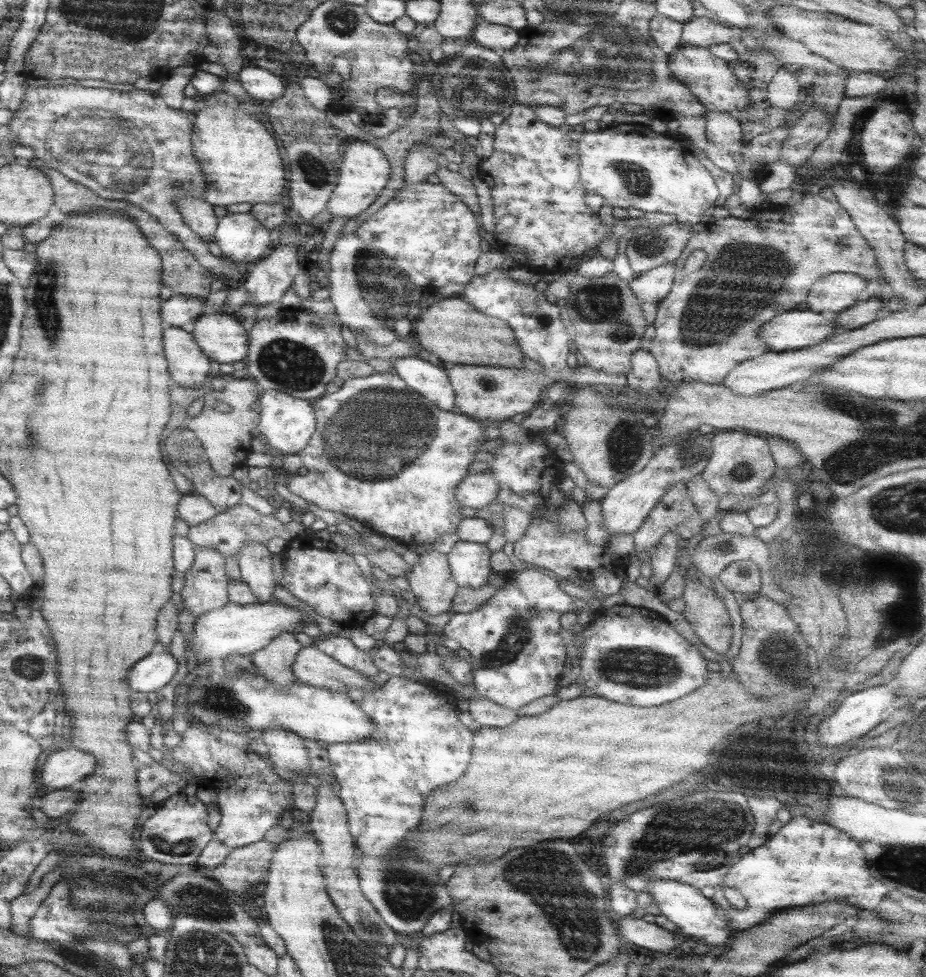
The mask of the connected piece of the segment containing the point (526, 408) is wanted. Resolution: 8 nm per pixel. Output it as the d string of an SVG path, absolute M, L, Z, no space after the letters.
M453 365L447 371L456 396L456 411L479 420L494 422L508 420L517 414L528 414L542 403L544 393L559 379L550 374L516 372L508 368L482 368L482 366Z

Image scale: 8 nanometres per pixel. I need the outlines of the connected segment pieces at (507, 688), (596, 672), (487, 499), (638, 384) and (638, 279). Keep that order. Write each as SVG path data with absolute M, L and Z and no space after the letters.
M526 568L523 571L520 571L520 573L516 573L515 571L511 573L504 573L504 576L506 576L504 577L505 585L502 588L497 589L496 594L492 596L492 598L489 598L486 603L482 604L478 609L473 610L472 612L453 613L450 621L443 628L443 635L446 636L446 638L456 640L456 642L460 644L461 648L468 650L468 652L472 655L471 671L473 675L475 694L491 700L504 708L517 711L519 708L522 708L523 706L526 706L539 698L556 693L556 686L558 686L557 683L562 674L562 670L564 670L564 662L566 662L566 646L562 642L562 637L560 637L559 633L562 628L560 625L560 616L562 616L565 612L575 612L578 614L578 609L585 607L586 603L583 599L570 596L565 591L562 591L557 577L538 568Z
M623 603L621 605L614 605L608 608L603 608L600 610L596 609L597 616L594 617L594 620L585 627L582 627L582 632L580 632L580 636L576 636L575 640L578 640L578 644L582 646L582 656L578 657L578 666L580 666L580 676L578 676L577 683L581 688L582 694L584 694L584 690L592 690L592 692L588 692L588 696L590 694L596 694L600 698L605 698L606 700L614 700L614 702L622 702L622 704L632 704L632 706L660 706L660 704L664 704L687 694L695 691L700 685L706 684L706 680L708 680L707 676L709 674L709 670L706 667L707 661L705 656L702 656L702 652L700 652L697 648L694 648L692 644L690 644L682 634L676 632L676 629L665 620L662 615L659 615L657 612L654 612L650 609L645 609L644 607L635 607L632 605L627 605Z
M483 472L466 476L459 482L455 495L462 507L481 509L489 506L496 493L497 482L490 474Z
M638 349L631 356L630 370L626 374L627 385L642 392L655 393L660 389L659 366L648 350Z
M675 263L647 270L640 276L635 276L629 284L631 291L641 303L657 304L670 292L675 272Z

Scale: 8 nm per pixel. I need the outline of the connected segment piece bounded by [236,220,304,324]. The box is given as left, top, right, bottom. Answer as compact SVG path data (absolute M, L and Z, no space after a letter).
M289 220L282 224L280 235L280 243L277 245L274 244L274 247L266 256L262 257L259 261L256 261L250 268L247 269L246 276L248 276L248 278L246 278L246 284L244 284L244 288L246 288L248 294L251 296L252 302L251 304L247 304L246 308L242 308L240 312L236 313L237 316L238 314L242 314L242 316L244 316L244 318L242 318L242 316L238 317L246 324L250 324L250 322L256 319L256 310L260 305L270 304L272 307L274 307L274 303L277 303L278 308L278 301L282 298L284 292L291 287L294 277L302 270L300 262L298 262L298 257L296 257L296 252L298 252L298 245L303 243L304 239L302 236L296 233L296 228L290 223Z

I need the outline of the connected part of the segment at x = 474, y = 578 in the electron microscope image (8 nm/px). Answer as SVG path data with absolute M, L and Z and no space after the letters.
M457 542L447 554L455 584L459 588L480 588L488 583L491 554L486 543Z

